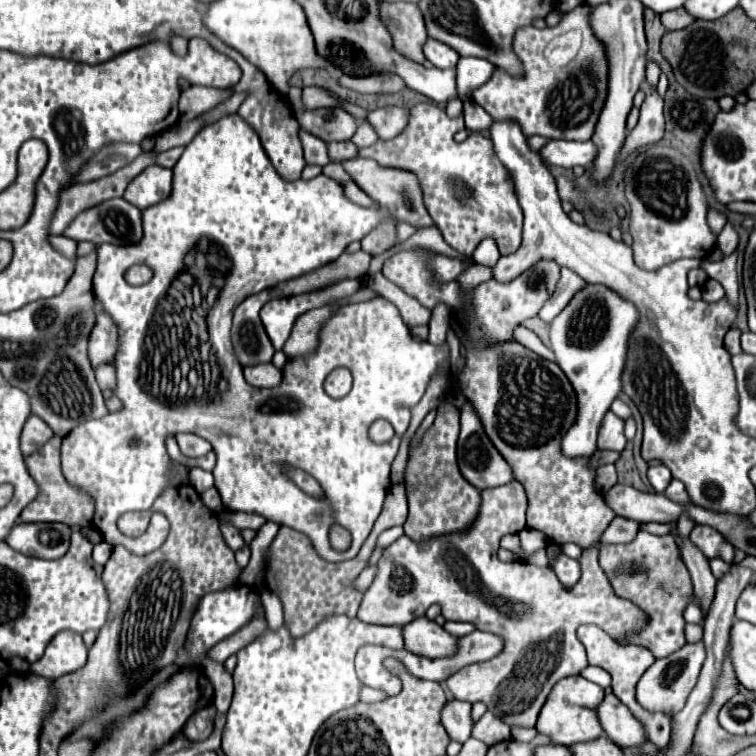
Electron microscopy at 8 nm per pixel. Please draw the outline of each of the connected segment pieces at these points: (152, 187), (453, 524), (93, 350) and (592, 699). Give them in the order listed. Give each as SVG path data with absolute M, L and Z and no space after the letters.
M147 167L143 173L139 173L129 187L125 189L123 199L131 201L139 209L147 209L151 205L157 205L159 201L167 199L171 193L171 169L165 167Z
M441 403L433 425L423 433L421 441L417 445L413 445L413 441L409 441L409 461L407 461L407 469L405 469L405 491L407 491L407 503L409 503L409 517L403 525L403 529L405 529L405 535L409 535L415 541L431 539L435 535L463 531L477 517L481 497L479 497L479 489L475 489L471 483L467 483L463 479L463 475L459 473L457 457L455 457L457 437L459 437L459 409L453 407L451 403Z
M95 297L95 329L89 335L89 361L95 367L99 363L113 363L115 353L119 349L119 331L115 321L103 311L103 305Z
M581 675L561 679L551 689L551 695L547 697L547 701L545 701L545 705L539 713L535 729L539 733L547 735L551 739L551 743L565 745L565 747L597 739L603 733L603 729L599 725L599 719L597 719L597 707L603 701L603 695L605 695L605 691L599 685L583 679Z

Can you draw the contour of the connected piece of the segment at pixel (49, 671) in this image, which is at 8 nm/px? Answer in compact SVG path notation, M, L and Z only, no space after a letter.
M59 631L51 639L51 643L45 649L45 655L35 661L29 671L47 677L47 679L57 679L65 673L73 673L79 667L83 667L87 661L87 647L81 639L81 635L75 635L73 631Z

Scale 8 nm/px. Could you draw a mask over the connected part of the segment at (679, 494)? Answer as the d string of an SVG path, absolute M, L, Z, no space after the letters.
M673 479L669 483L669 487L665 489L665 495L669 499L675 499L675 503L689 503L689 495L685 491L685 485L681 481L677 481L677 479Z

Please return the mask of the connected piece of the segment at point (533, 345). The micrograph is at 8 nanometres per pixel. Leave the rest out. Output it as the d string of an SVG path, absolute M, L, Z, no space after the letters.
M519 325L515 328L513 335L517 342L539 355L539 357L557 363L553 352L532 331Z

